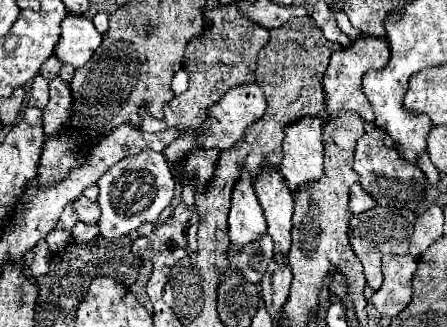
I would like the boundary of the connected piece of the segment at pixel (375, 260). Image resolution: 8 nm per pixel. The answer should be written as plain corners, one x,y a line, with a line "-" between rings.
374,207
350,219
350,225
348,225
350,247
356,253
356,257
362,261
366,283
372,291
380,289
382,285
382,271
380,271
382,257
384,255
408,255
414,223
416,223
414,211
394,209
394,207

